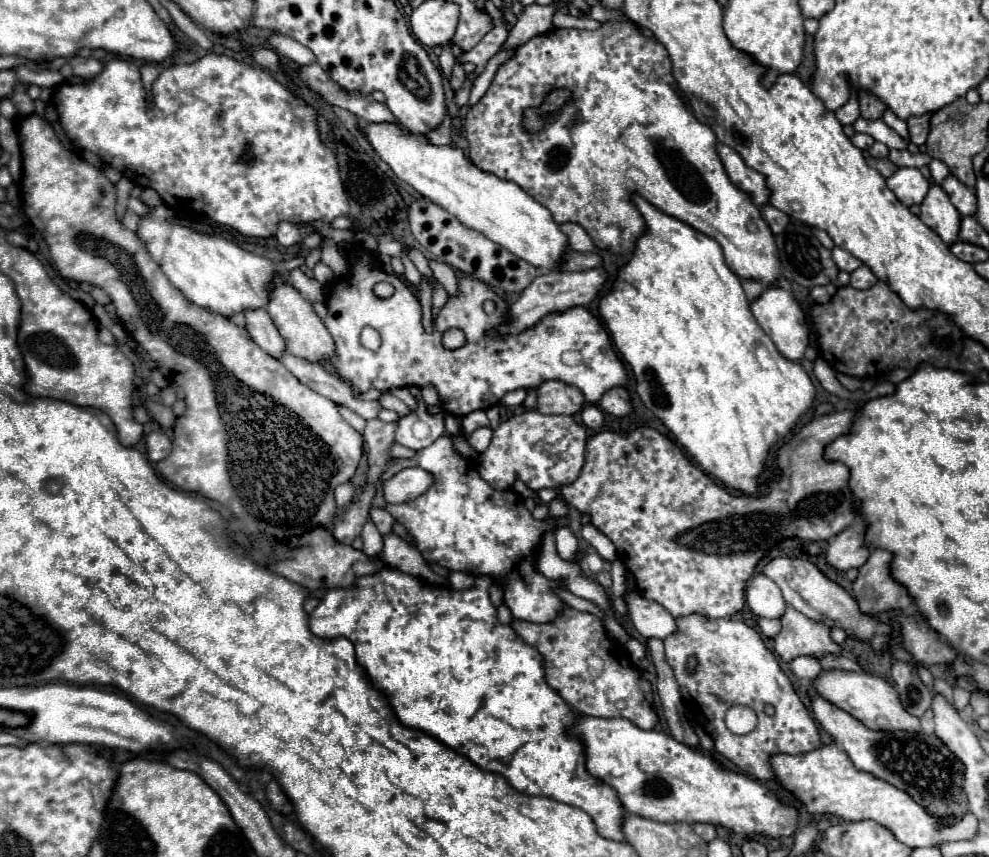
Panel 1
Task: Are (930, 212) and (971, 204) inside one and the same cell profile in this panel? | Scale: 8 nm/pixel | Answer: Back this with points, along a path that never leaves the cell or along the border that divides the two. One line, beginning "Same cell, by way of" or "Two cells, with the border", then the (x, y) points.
Two cells, with the border (941, 184), (941, 187), (945, 190), (945, 193), (949, 195), (951, 203), (953, 203), (953, 205), (957, 208), (957, 211), (959, 211), (962, 217)

